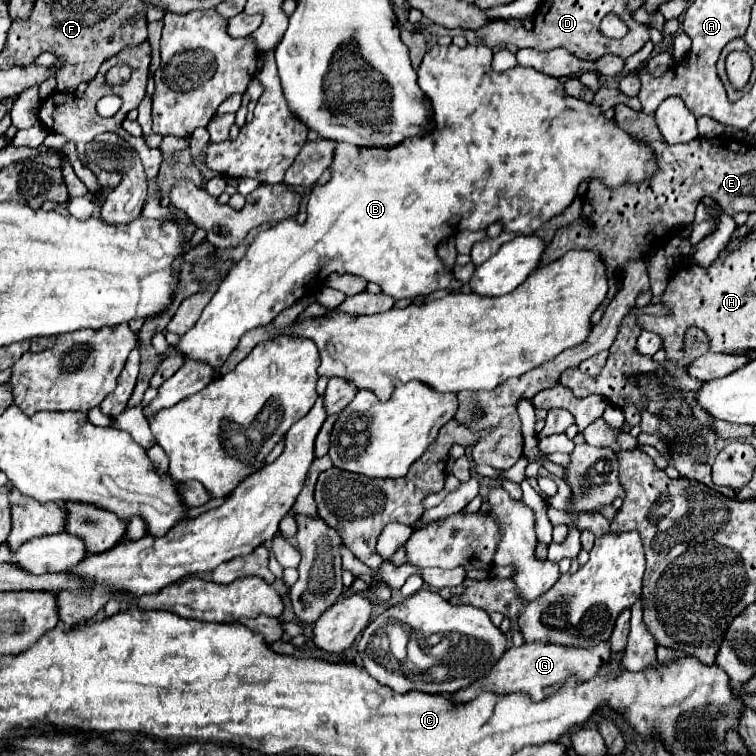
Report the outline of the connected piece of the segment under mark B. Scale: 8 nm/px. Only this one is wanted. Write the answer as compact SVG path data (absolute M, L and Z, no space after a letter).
M434 45L426 55L424 61L418 69L418 83L420 89L426 93L426 97L432 103L434 109L434 121L438 119L438 129L434 129L432 133L424 135L424 137L414 137L414 139L406 139L396 147L390 149L376 149L376 147L354 147L354 145L344 145L340 143L334 155L334 163L330 165L334 175L326 185L314 185L312 195L310 195L310 205L308 205L308 219L306 223L290 223L290 221L280 221L276 225L272 225L268 231L262 231L254 237L254 241L250 243L244 259L240 259L224 277L224 281L220 283L220 289L216 291L216 295L212 297L212 301L204 307L200 319L196 321L196 325L184 333L178 341L178 345L174 347L184 359L192 359L192 361L202 361L208 363L212 369L218 369L226 357L232 353L232 349L236 347L236 343L240 341L240 337L254 329L254 327L262 327L268 325L280 311L284 311L286 307L290 307L292 303L296 303L300 297L310 295L318 289L318 281L324 281L330 273L350 273L350 275L358 275L364 277L372 283L378 283L382 287L382 291L394 299L406 299L406 297L418 297L418 295L430 295L434 291L446 289L446 291L458 291L462 287L462 283L458 279L454 279L454 273L450 273L450 269L444 269L444 263L438 259L436 255L436 247L444 237L454 235L460 229L470 229L470 231L480 231L486 229L490 223L496 221L504 221L504 231L516 231L522 235L532 235L540 225L544 225L546 221L550 221L554 215L562 213L578 195L578 185L582 179L602 179L604 185L608 187L618 187L622 183L638 183L644 181L648 177L652 177L658 167L656 167L656 159L650 151L648 145L632 139L628 133L624 133L612 119L606 119L604 113L600 113L600 109L592 103L584 103L582 99L574 99L568 97L564 91L564 83L560 79L548 77L544 73L532 71L528 67L514 67L508 69L504 73L496 73L492 71L491 62L493 57L492 49L485 45L467 45L464 49L456 47L456 45L448 45L448 47L440 47Z

